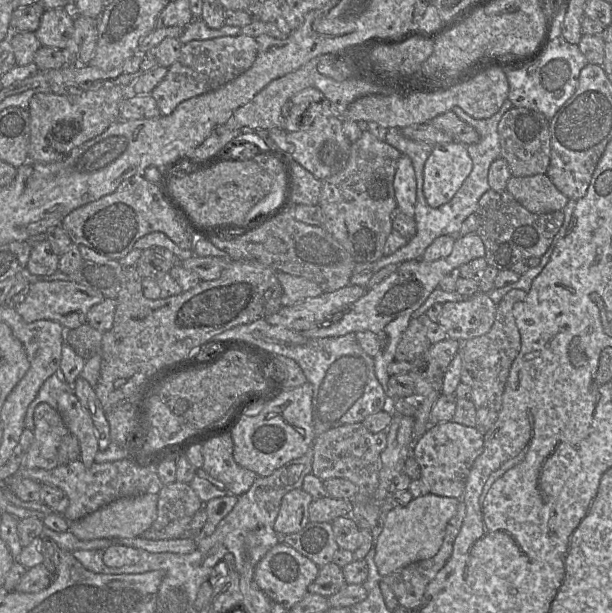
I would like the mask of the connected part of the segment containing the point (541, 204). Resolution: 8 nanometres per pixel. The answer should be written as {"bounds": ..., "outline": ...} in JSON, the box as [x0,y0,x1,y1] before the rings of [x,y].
{"bounds":[506,174,569,214],"outline":[[[547,174],[511,176],[506,190],[523,207],[537,214],[563,210],[569,200],[557,189]]]}

